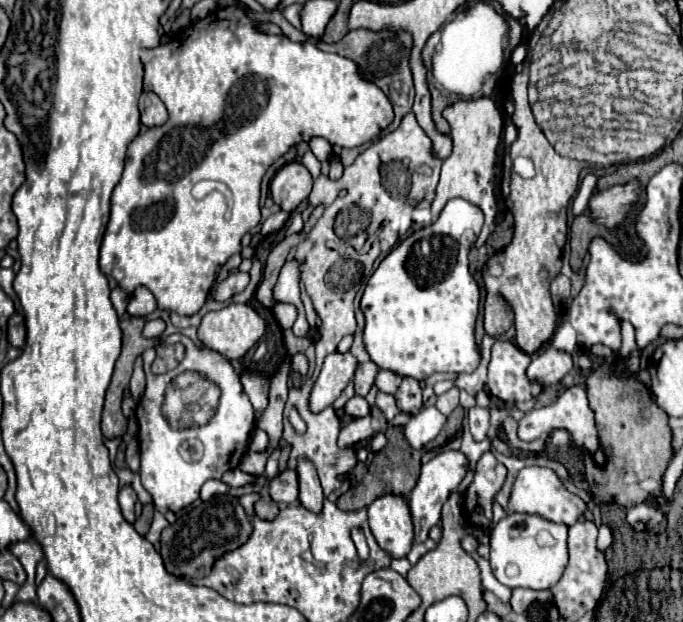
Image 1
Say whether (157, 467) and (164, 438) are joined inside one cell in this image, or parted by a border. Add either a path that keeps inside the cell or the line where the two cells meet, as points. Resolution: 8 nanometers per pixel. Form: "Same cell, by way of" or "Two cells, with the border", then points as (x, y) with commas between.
Same cell, by way of (162, 453)

